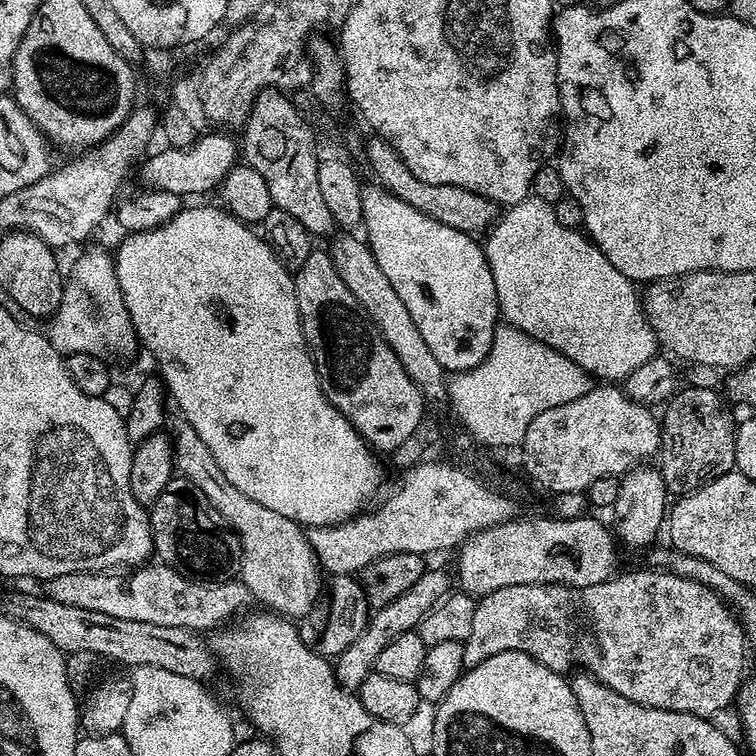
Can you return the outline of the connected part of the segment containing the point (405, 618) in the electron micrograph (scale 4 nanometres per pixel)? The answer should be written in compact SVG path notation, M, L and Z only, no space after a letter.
M429 567L422 574L422 578L418 578L418 582L414 582L414 586L406 590L406 594L398 594L394 602L375 609L368 617L366 630L362 630L362 634L358 634L358 638L354 638L354 642L350 642L350 646L346 646L346 650L342 650L342 654L335 657L336 681L346 689L359 689L360 683L374 671L378 654L382 654L384 647L389 642L394 642L398 634L417 631L425 614L448 595L454 584L453 577L449 573L448 576L440 568Z

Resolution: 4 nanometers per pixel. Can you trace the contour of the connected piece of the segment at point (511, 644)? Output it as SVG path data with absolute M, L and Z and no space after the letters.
M644 566L641 572L624 572L613 574L606 582L598 582L598 586L582 586L571 588L565 584L523 584L522 586L502 586L502 590L494 590L490 594L476 600L474 610L474 630L470 630L470 638L462 641L464 646L465 665L471 666L478 662L486 662L494 654L503 652L521 652L546 666L550 670L561 674L571 673L573 670L589 672L598 682L610 686L622 698L630 698L630 702L638 702L647 708L658 710L678 710L682 714L695 716L715 717L715 712L720 712L724 707L735 701L736 693L745 679L744 655L750 652L748 637L744 635L744 627L740 624L740 617L719 594L697 580L682 578L673 572L657 570L651 566Z

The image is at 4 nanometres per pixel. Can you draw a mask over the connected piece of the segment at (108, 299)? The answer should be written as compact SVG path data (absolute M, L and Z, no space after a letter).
M92 248L77 258L72 268L72 285L65 287L60 308L47 317L46 324L49 342L62 354L85 352L104 358L108 356L108 347L116 348L120 356L128 356L138 348L130 314L124 309L124 295L120 293L111 251Z

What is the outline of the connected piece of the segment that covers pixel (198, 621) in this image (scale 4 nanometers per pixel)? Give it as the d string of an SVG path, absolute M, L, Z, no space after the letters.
M145 562L129 571L123 580L120 574L111 571L103 572L75 572L74 574L58 574L54 578L43 581L43 595L54 602L62 602L62 606L78 606L81 610L94 610L97 614L110 614L110 618L130 618L130 622L154 622L154 626L178 626L193 630L216 630L227 625L235 612L243 610L250 604L247 588L239 579L217 580L215 582L201 582L191 580L176 572L170 565L163 562Z

